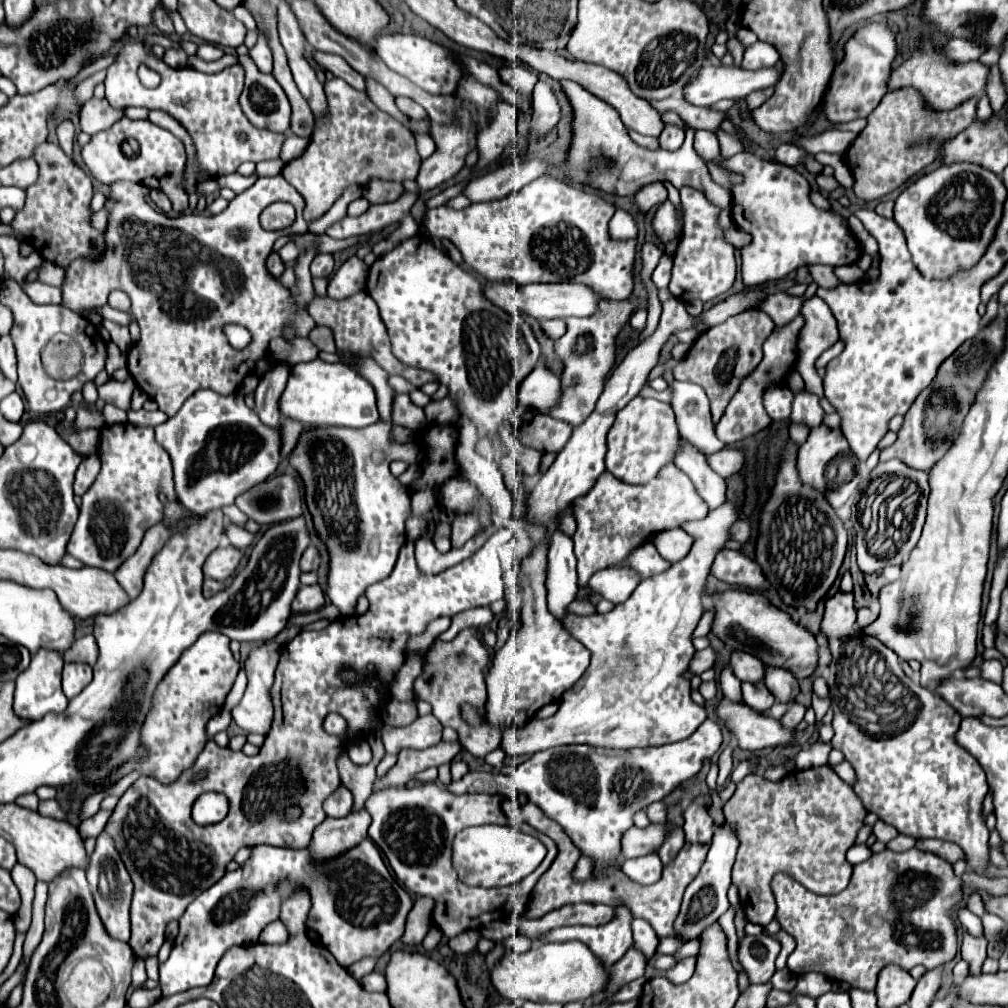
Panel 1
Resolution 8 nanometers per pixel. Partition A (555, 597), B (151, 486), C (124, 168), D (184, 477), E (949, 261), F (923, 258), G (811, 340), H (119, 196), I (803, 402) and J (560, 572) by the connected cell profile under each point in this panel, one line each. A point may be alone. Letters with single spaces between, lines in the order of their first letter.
A J
B
C
D
E F
G
H
I

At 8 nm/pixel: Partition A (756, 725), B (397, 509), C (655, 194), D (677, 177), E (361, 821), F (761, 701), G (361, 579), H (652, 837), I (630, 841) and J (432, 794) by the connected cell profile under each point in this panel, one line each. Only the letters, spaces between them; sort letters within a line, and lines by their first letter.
A
B G
C
D
E
F
H I
J

